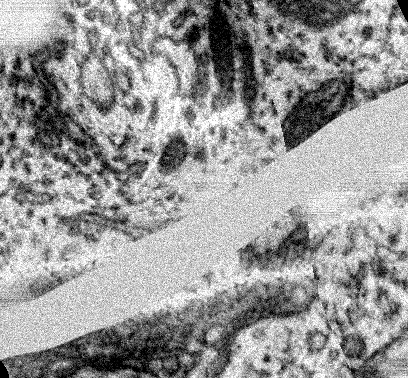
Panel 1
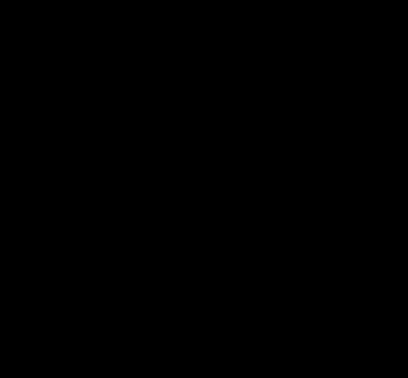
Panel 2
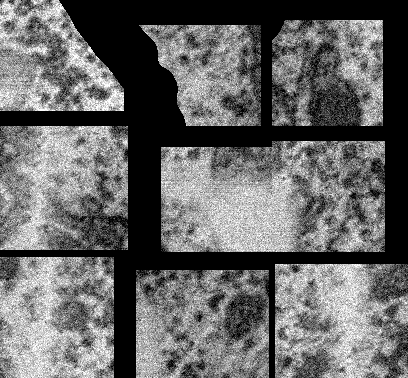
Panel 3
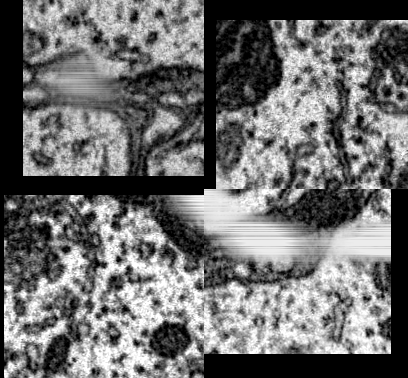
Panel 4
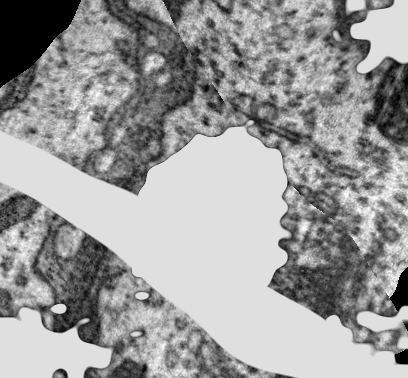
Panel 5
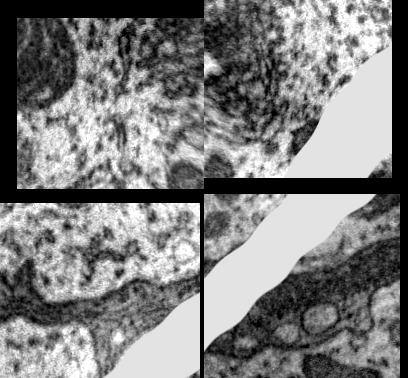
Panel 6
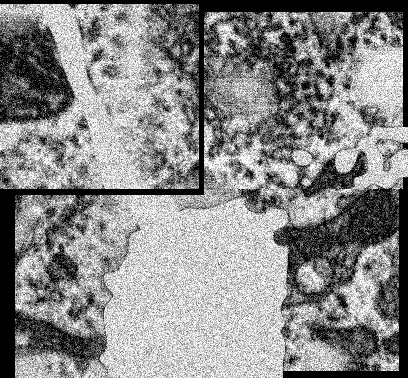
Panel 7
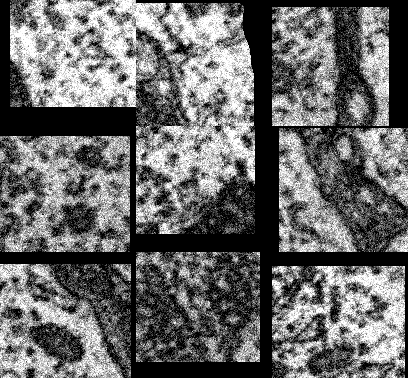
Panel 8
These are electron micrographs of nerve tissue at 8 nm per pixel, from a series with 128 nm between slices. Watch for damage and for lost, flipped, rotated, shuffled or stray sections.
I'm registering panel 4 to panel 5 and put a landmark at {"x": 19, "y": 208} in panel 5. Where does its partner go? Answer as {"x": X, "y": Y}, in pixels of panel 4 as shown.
{"x": 290, "y": 322}

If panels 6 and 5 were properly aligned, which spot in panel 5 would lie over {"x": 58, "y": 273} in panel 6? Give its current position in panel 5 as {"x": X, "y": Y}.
{"x": 201, "y": 9}

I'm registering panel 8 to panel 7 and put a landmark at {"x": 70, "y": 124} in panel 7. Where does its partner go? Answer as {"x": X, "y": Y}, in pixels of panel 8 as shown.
{"x": 21, "y": 57}

